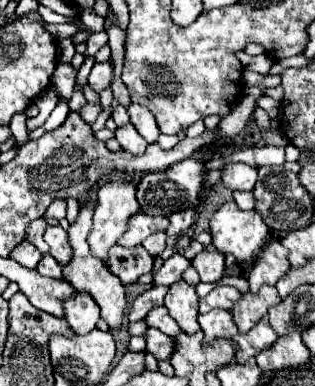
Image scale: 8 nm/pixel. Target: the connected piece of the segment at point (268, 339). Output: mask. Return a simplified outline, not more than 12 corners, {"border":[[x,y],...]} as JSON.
{"border":[[262,319],[246,335],[236,335],[236,361],[242,365],[270,349],[278,335]]}

